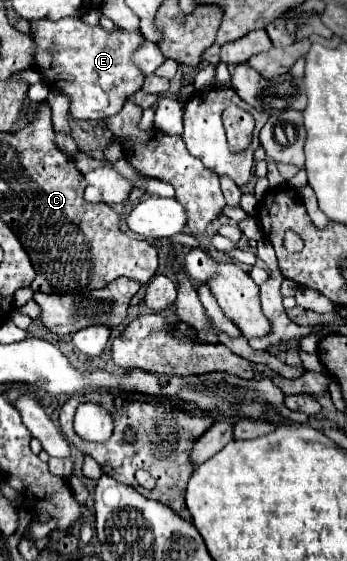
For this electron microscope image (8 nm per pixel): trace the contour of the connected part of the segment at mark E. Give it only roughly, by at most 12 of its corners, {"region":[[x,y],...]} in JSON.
{"region":[[78,17],[32,25],[34,67],[102,121],[142,87],[138,33]]}

